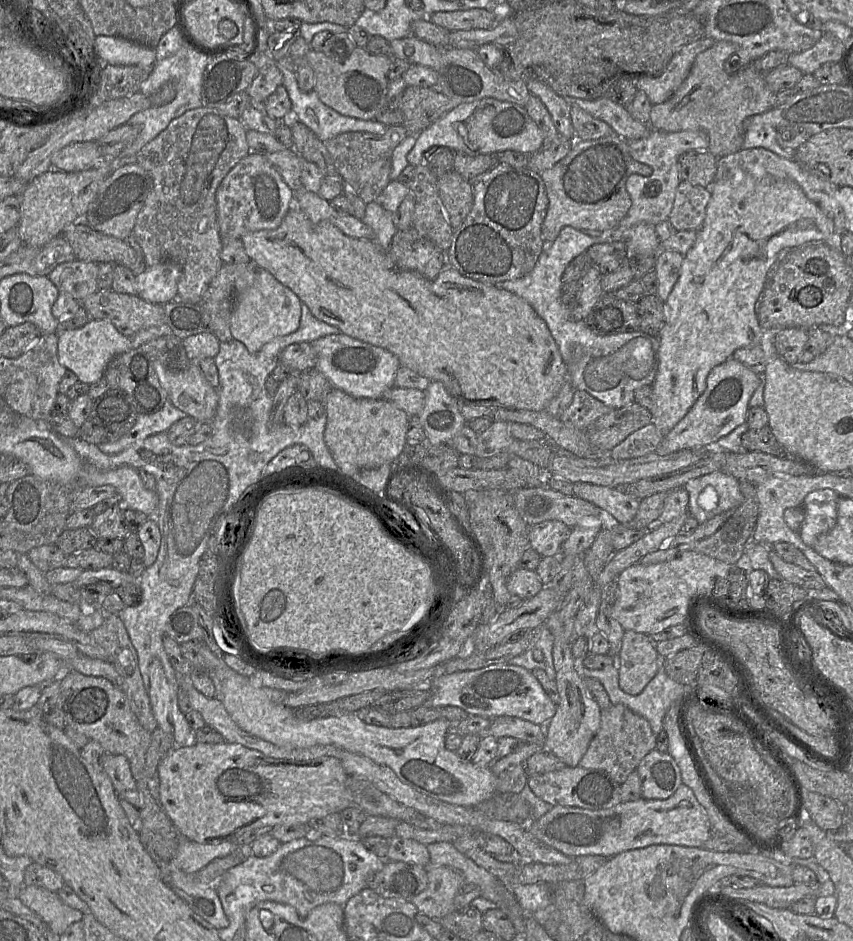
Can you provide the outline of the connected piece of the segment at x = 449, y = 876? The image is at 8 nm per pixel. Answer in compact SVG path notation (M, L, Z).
M430 861L427 869L428 886L427 888L414 896L410 901L416 907L417 911L425 914L426 916L440 920L448 914L456 911L455 896L460 888L463 886L462 877L453 869L448 867L431 867Z

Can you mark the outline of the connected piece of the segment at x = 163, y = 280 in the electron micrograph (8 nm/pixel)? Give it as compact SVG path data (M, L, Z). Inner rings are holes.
M164 262L144 270L136 275L135 281L140 298L153 303L164 305L178 299L178 282L181 268L172 262Z

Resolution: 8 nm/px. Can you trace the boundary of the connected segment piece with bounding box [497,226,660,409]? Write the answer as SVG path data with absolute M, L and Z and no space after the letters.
M566 226L553 242L546 242L530 273L519 279L500 282L497 287L523 298L545 321L559 347L573 387L588 392L613 409L619 409L635 402L637 389L654 382L659 364L659 337L641 330L598 335L584 320L571 320L570 307L561 300L563 274L569 263L593 245L608 240L611 240L609 232L598 229L582 231Z

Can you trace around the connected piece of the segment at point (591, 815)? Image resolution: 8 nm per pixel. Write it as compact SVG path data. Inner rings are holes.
M683 783L671 797L663 800L641 798L601 810L554 806L539 819L528 822L526 827L539 841L570 857L613 857L627 850L656 844L702 847L711 837L706 812L693 791Z

